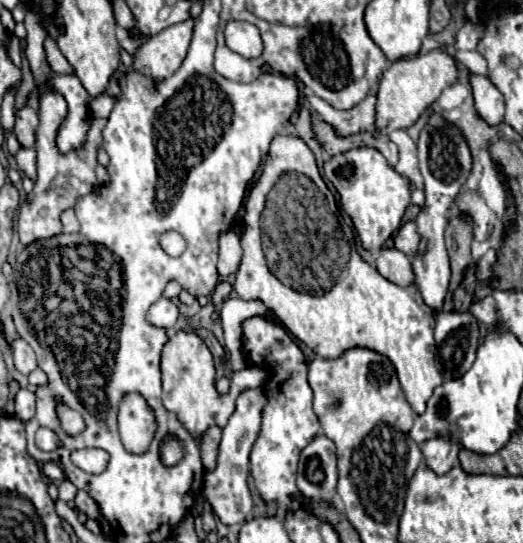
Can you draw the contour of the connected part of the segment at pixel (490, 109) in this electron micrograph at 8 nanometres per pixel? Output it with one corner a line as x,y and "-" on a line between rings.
470,73
470,85
478,115
488,125
500,125
504,121
504,97
496,89
496,85
488,77
478,73

